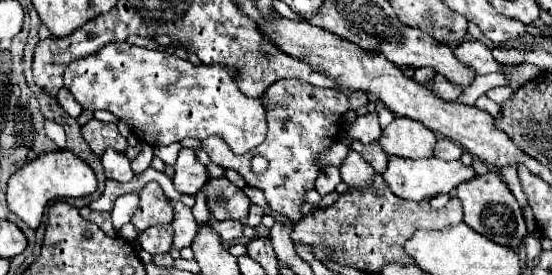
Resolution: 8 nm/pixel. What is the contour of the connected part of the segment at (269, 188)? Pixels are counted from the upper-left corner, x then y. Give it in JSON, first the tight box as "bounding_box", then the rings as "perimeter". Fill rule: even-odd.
{"bounding_box":[201,80,369,222],"perimeter":[[[277,80],[273,82],[261,96],[261,102],[267,108],[267,124],[269,132],[263,144],[259,144],[249,154],[235,154],[227,148],[227,142],[219,136],[205,138],[201,142],[203,150],[209,154],[211,162],[221,168],[239,172],[249,186],[263,190],[269,206],[281,214],[299,222],[303,218],[301,206],[305,202],[305,194],[315,188],[315,180],[321,172],[319,156],[327,154],[329,148],[339,142],[339,134],[343,130],[343,114],[347,110],[363,108],[369,100],[365,92],[339,92],[335,88],[317,88],[303,80]],[[253,156],[263,156],[269,162],[269,168],[263,174],[255,174],[251,170]]]}

